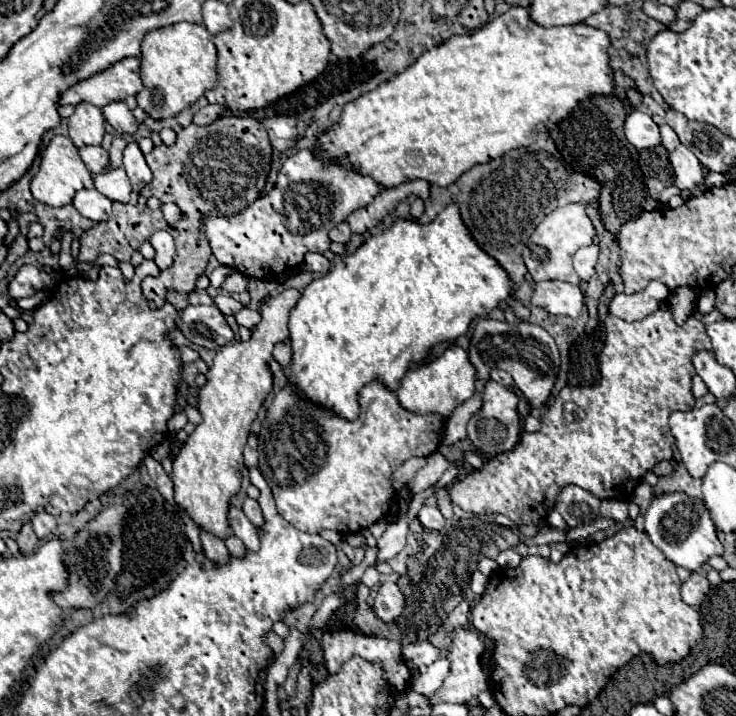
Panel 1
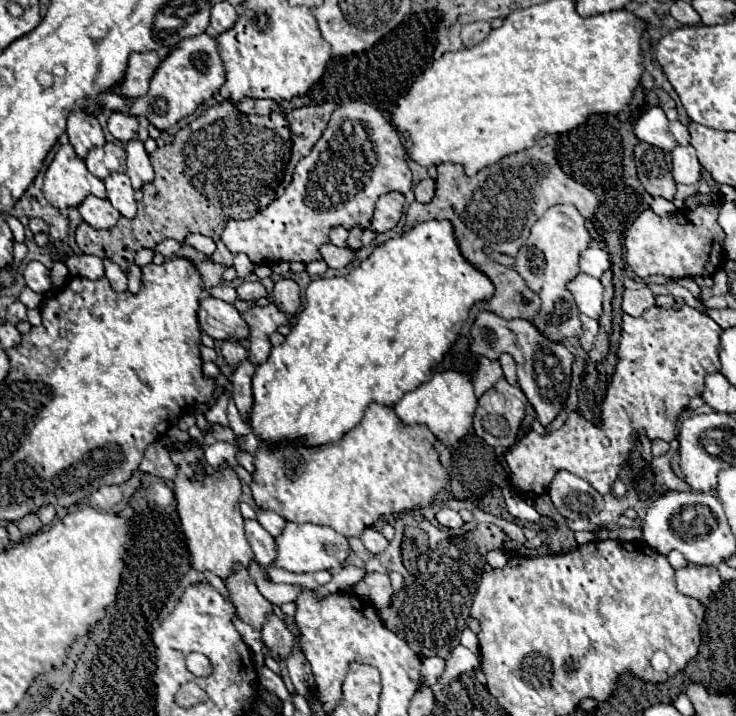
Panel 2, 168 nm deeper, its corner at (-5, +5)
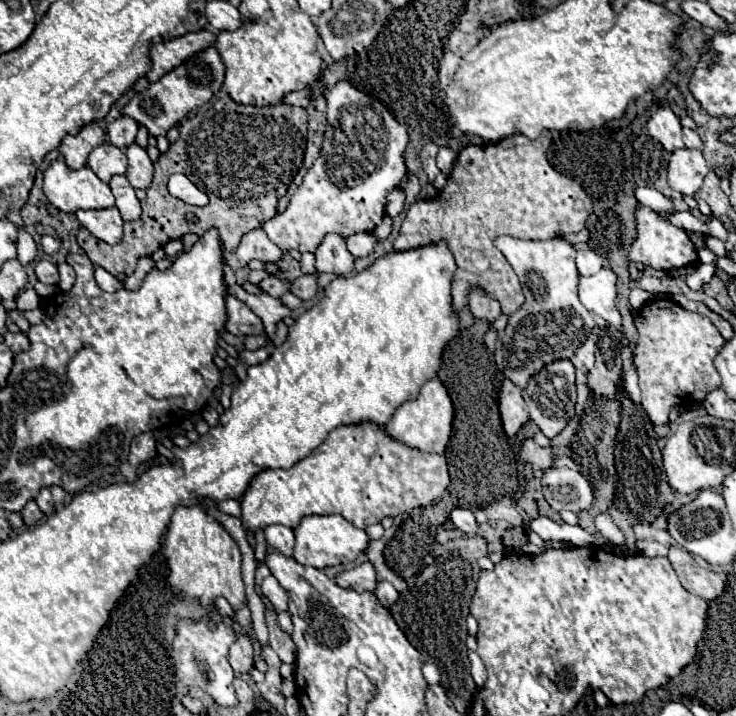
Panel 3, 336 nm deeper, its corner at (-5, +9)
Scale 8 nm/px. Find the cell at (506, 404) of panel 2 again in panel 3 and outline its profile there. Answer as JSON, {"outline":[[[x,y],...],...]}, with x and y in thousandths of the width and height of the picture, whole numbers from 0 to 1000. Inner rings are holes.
{"outline":[[[685,531],[677,547],[677,578],[682,587],[685,603],[698,617],[701,603],[717,587],[717,564],[709,556],[709,542],[696,536],[693,531]]]}

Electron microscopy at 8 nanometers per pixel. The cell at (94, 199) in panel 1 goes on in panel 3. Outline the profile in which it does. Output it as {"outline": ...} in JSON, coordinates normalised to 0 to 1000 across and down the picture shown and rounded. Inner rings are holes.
{"outline":[[[160,291],[106,293],[103,304],[114,318],[120,318],[133,335],[144,341],[160,341],[166,335],[166,304]]]}

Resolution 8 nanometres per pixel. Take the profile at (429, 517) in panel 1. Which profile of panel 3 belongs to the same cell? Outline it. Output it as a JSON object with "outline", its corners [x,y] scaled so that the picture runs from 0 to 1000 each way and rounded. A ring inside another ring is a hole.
{"outline":[[[617,709],[617,712],[611,715],[611,726],[614,726],[614,732],[617,732],[622,740],[628,740],[628,743],[633,743],[633,746],[644,746],[644,743],[647,743],[644,718],[641,718],[639,712],[633,712],[633,709]]]}

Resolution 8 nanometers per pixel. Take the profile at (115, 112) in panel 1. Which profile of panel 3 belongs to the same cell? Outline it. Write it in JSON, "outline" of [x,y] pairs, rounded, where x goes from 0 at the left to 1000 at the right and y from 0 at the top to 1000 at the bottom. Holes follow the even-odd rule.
{"outline":[[[163,162],[147,173],[147,198],[160,207],[174,207],[185,193],[185,182],[188,182],[185,168]]]}

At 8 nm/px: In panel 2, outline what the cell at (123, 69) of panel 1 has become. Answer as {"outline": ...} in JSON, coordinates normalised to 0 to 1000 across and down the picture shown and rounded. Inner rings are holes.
{"outline":[[[217,67],[217,70],[207,70],[207,73],[182,73],[177,75],[177,87],[174,87],[174,98],[171,106],[166,112],[166,117],[160,117],[155,123],[155,128],[171,134],[171,137],[188,137],[196,134],[201,128],[201,117],[207,103],[212,101],[215,89],[231,75],[231,67]]]}

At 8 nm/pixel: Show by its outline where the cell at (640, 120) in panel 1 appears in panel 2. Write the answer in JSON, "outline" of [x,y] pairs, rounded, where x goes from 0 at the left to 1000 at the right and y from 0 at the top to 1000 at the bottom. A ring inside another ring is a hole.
{"outline":[[[883,148],[861,173],[861,187],[867,196],[880,198],[886,204],[894,204],[905,212],[913,212],[918,207],[918,196],[908,179],[908,165],[897,148]]]}

